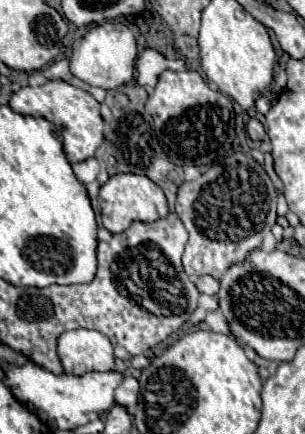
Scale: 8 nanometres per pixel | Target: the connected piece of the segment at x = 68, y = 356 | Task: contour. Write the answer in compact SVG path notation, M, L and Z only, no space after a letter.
M70 330L58 338L58 354L66 372L82 376L84 372L114 370L110 340L98 330Z

